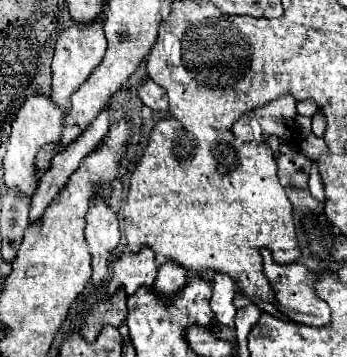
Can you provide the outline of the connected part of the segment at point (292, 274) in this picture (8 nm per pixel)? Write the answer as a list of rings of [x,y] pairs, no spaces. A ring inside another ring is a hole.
[[[261,250],[263,256],[263,274],[267,276],[273,292],[275,292],[275,300],[277,300],[277,308],[291,316],[291,320],[299,322],[299,324],[307,324],[307,326],[327,326],[331,324],[331,310],[327,306],[327,302],[317,298],[315,292],[315,280],[319,280],[319,276],[315,272],[311,272],[305,264],[275,264],[271,258],[269,250]]]

